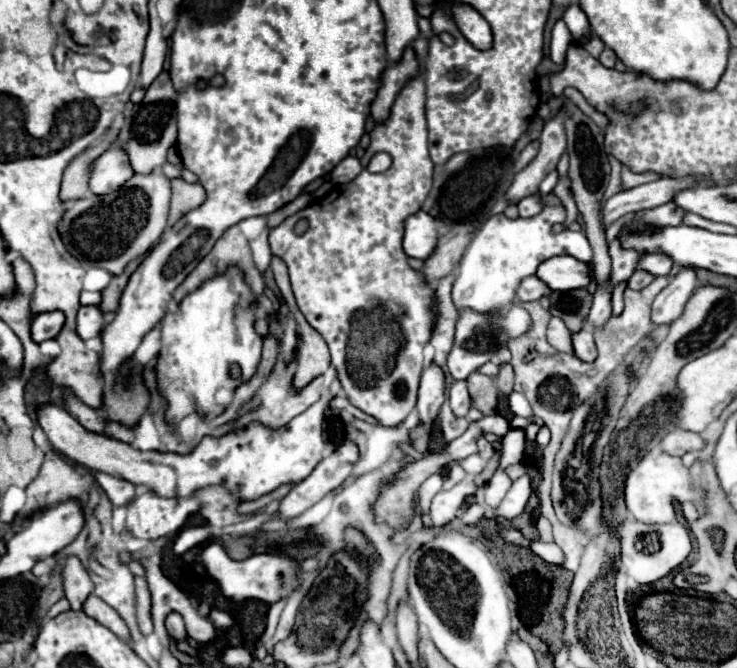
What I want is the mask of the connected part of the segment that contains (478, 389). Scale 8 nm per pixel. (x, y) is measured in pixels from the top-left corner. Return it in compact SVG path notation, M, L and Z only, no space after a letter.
M473 372L467 380L467 390L473 398L473 404L483 414L493 414L497 406L497 388L493 386L493 380L481 372Z

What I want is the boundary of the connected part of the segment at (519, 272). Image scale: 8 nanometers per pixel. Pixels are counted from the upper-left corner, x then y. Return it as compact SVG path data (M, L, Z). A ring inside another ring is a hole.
M563 204L545 206L541 214L533 218L509 220L503 214L491 216L473 236L461 258L459 276L451 292L457 312L461 314L463 310L473 310L477 314L497 314L497 310L505 308L515 300L515 290L519 282L527 276L533 276L537 266L547 258L567 254L581 262L590 263L593 250L583 232L563 230L559 234L553 234L553 224L565 222L565 218L567 210Z

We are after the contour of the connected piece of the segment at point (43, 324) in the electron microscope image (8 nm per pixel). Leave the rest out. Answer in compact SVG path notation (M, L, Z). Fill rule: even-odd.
M45 312L37 314L31 322L31 338L33 342L43 342L49 338L55 338L65 322L65 316L61 312Z

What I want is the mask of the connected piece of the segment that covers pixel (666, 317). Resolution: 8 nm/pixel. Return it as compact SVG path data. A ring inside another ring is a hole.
M681 268L681 272L669 282L665 290L661 290L653 302L653 322L655 324L671 324L675 322L683 310L689 298L693 296L693 290L697 288L697 278L693 268Z

